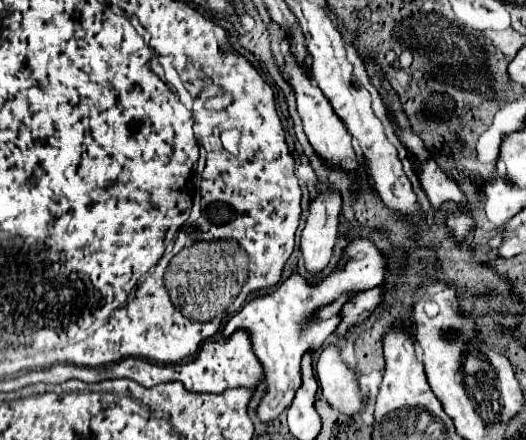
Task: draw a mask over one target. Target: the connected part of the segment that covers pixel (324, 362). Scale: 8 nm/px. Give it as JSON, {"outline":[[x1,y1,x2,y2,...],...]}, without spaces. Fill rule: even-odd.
{"outline":[[329,344,319,354,315,372,317,372,317,382,321,386,323,398,331,408,335,408,347,418,353,418,355,414,361,412,365,398,357,382,355,370,345,364,335,344]]}

